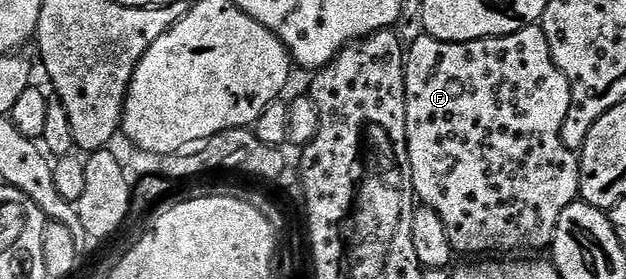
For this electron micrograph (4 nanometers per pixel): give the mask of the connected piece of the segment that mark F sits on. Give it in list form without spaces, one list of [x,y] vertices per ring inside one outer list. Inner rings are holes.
[[[542,24],[526,25],[524,29],[516,33],[510,33],[508,37],[486,37],[476,41],[439,41],[435,37],[424,35],[410,42],[409,48],[405,53],[405,68],[407,70],[405,75],[405,91],[407,92],[407,150],[409,151],[409,163],[411,164],[415,195],[426,208],[437,211],[437,215],[441,215],[441,223],[445,223],[445,235],[449,235],[449,243],[452,250],[456,254],[468,253],[471,256],[468,258],[471,259],[483,259],[488,255],[535,255],[538,254],[535,253],[538,249],[546,250],[555,239],[557,223],[561,223],[561,211],[565,211],[565,207],[569,207],[573,202],[580,200],[580,195],[579,159],[576,150],[565,147],[565,143],[561,139],[561,123],[565,123],[565,115],[569,115],[569,107],[571,106],[571,88],[569,87],[569,79],[565,79],[563,72],[553,64],[553,55],[549,51],[549,39],[545,39],[545,31]]]

